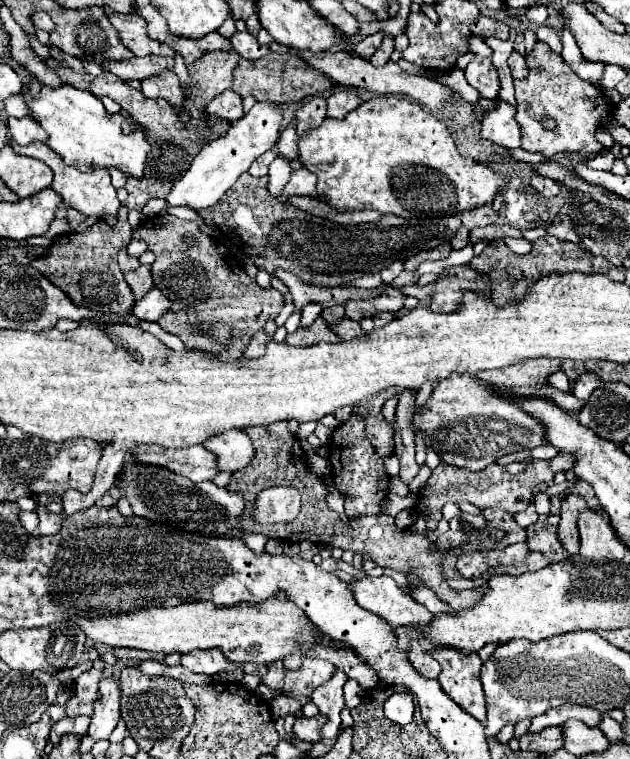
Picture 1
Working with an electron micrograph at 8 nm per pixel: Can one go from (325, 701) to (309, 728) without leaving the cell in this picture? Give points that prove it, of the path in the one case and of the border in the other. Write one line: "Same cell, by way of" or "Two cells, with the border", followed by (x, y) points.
Two cells, with the border (320, 714), (325, 715), (328, 718), (328, 722), (324, 725), (323, 730), (321, 730), (321, 741)

